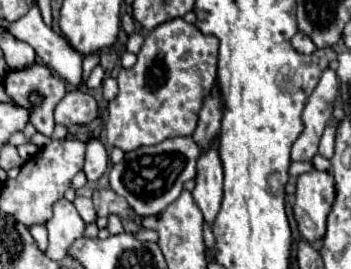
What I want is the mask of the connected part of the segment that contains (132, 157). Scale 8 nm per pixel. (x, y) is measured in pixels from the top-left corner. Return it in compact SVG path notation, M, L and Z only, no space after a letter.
M191 136L167 138L161 144L137 148L125 154L125 158L111 168L109 172L111 188L129 202L129 206L137 212L137 216L159 214L181 194L183 182L195 178L195 162L199 154L201 150Z

